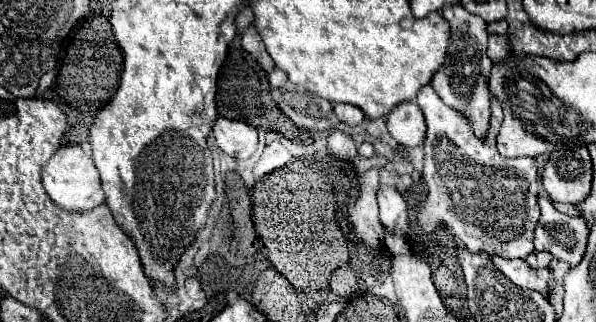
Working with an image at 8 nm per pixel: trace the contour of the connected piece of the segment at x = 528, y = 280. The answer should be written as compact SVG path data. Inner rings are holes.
M497 255L493 257L493 263L517 287L533 289L533 291L539 291L539 293L545 293L547 297L551 297L553 271L549 267L531 269L523 259L503 259L503 257L497 257Z

